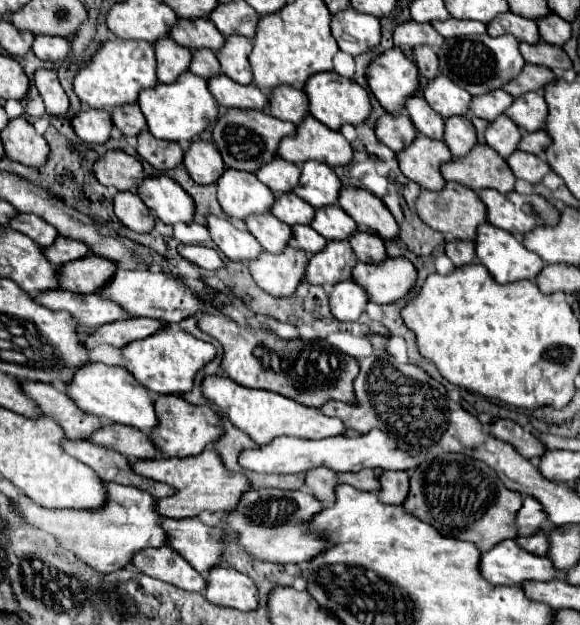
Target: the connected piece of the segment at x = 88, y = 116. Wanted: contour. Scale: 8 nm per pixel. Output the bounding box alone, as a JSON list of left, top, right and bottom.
[71,107,113,143]

